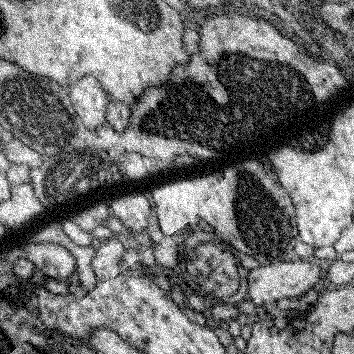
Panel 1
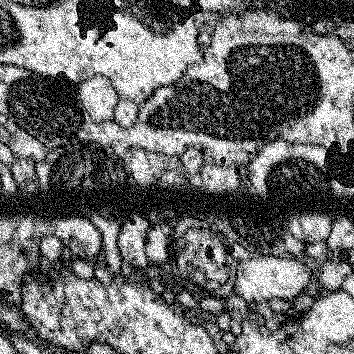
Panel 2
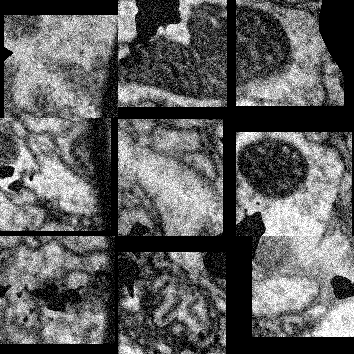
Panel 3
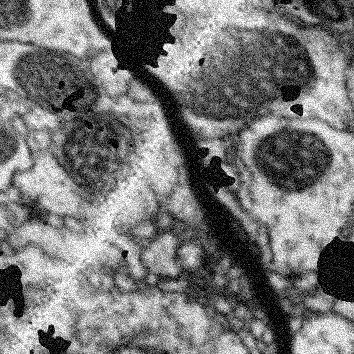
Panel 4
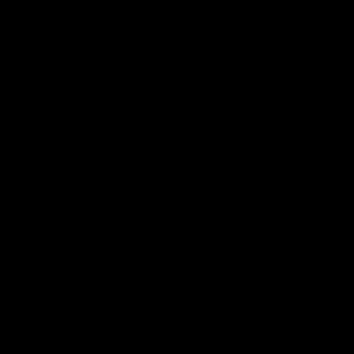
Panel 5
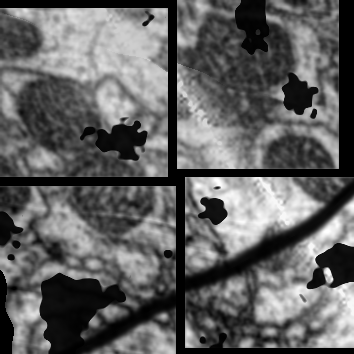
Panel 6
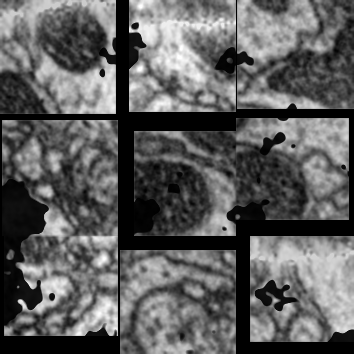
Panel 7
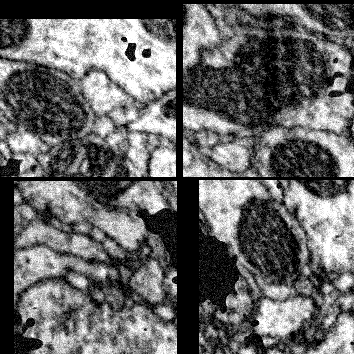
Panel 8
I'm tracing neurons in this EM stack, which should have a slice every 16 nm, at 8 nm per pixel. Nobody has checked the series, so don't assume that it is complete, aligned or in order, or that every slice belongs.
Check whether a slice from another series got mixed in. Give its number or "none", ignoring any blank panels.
none

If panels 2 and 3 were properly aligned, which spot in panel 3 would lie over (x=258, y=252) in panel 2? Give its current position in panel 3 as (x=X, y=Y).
(x=267, y=272)

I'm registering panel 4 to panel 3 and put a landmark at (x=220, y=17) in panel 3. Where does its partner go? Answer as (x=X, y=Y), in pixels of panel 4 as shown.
(x=238, y=38)

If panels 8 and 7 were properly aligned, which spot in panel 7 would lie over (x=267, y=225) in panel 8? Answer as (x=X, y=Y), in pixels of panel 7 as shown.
(x=19, y=99)

